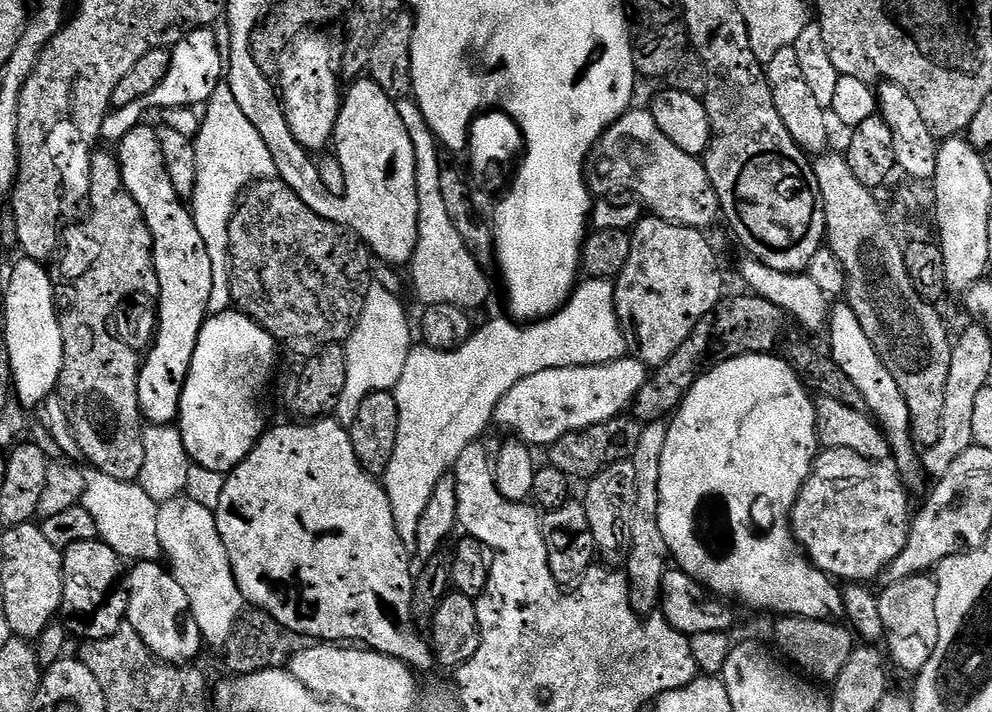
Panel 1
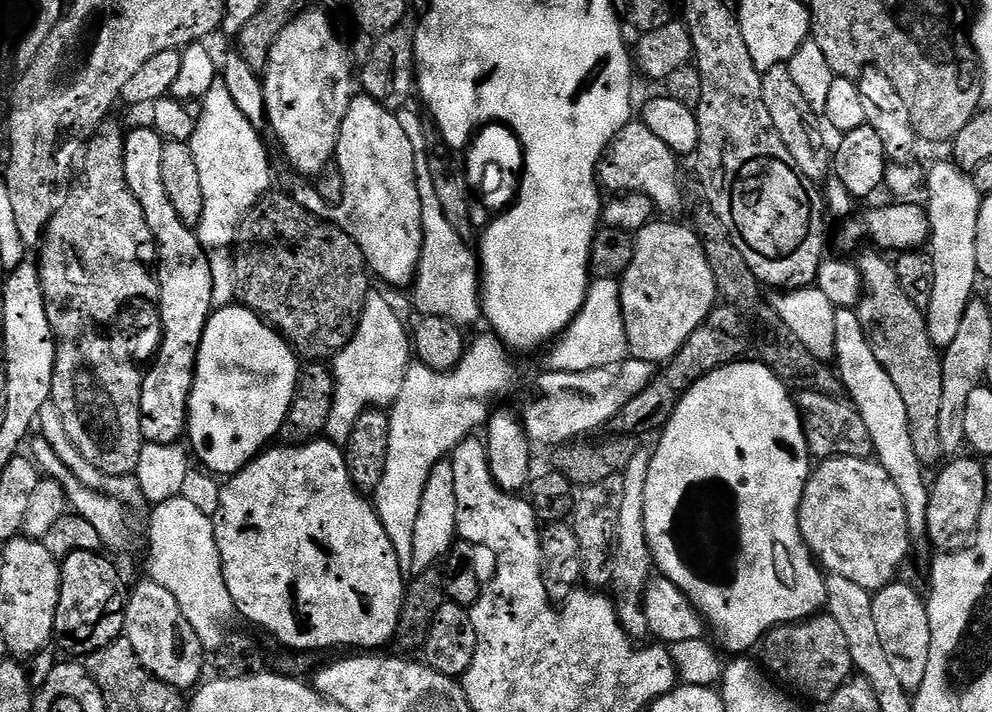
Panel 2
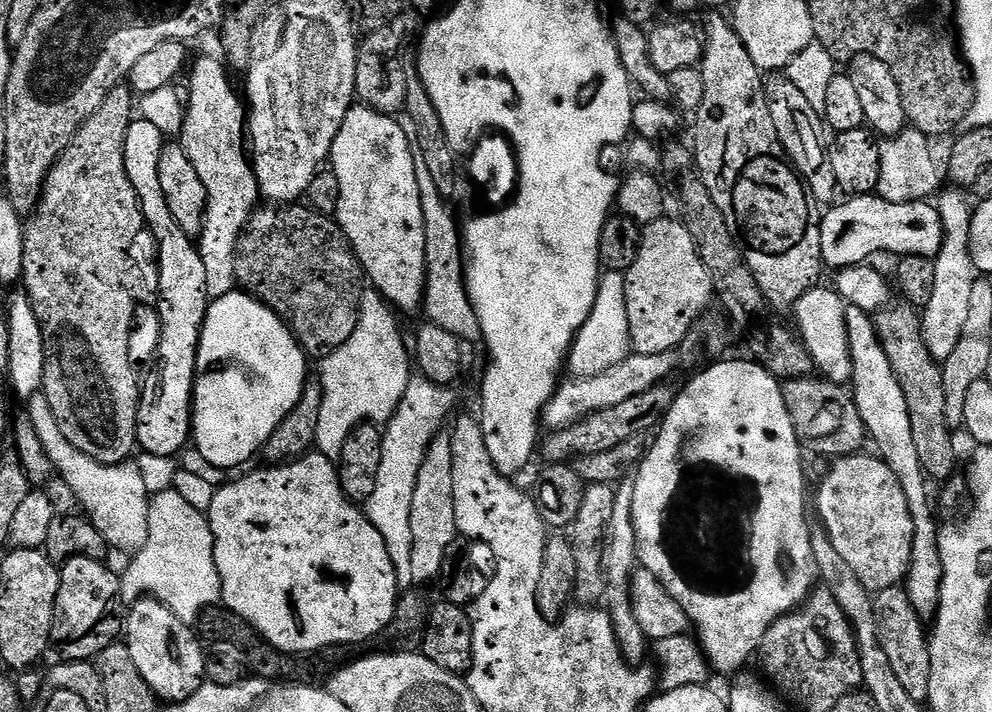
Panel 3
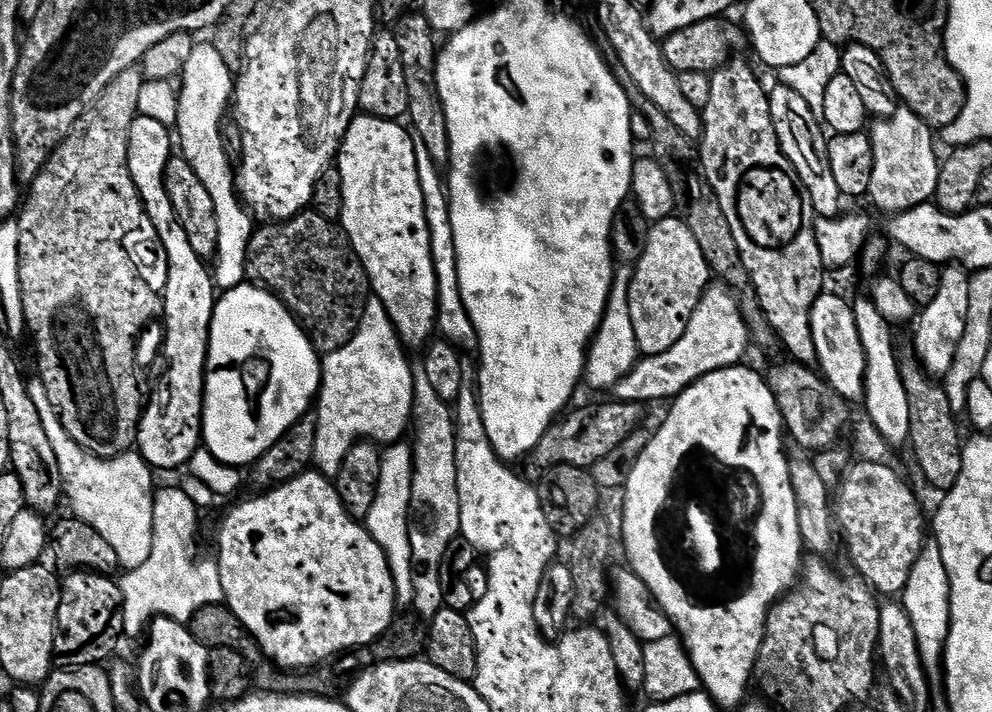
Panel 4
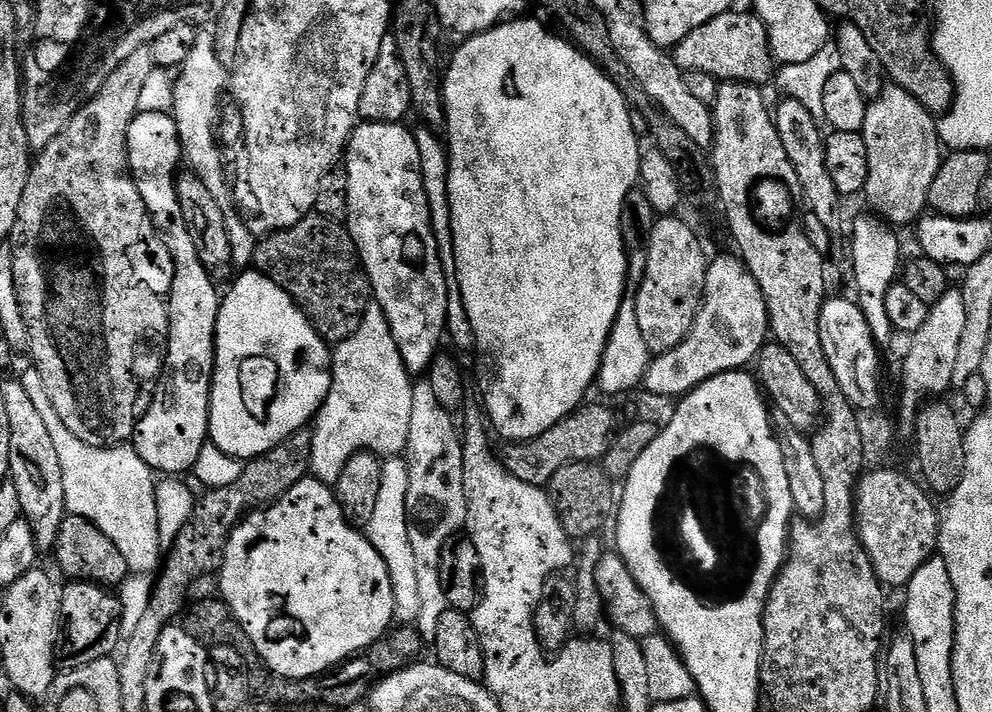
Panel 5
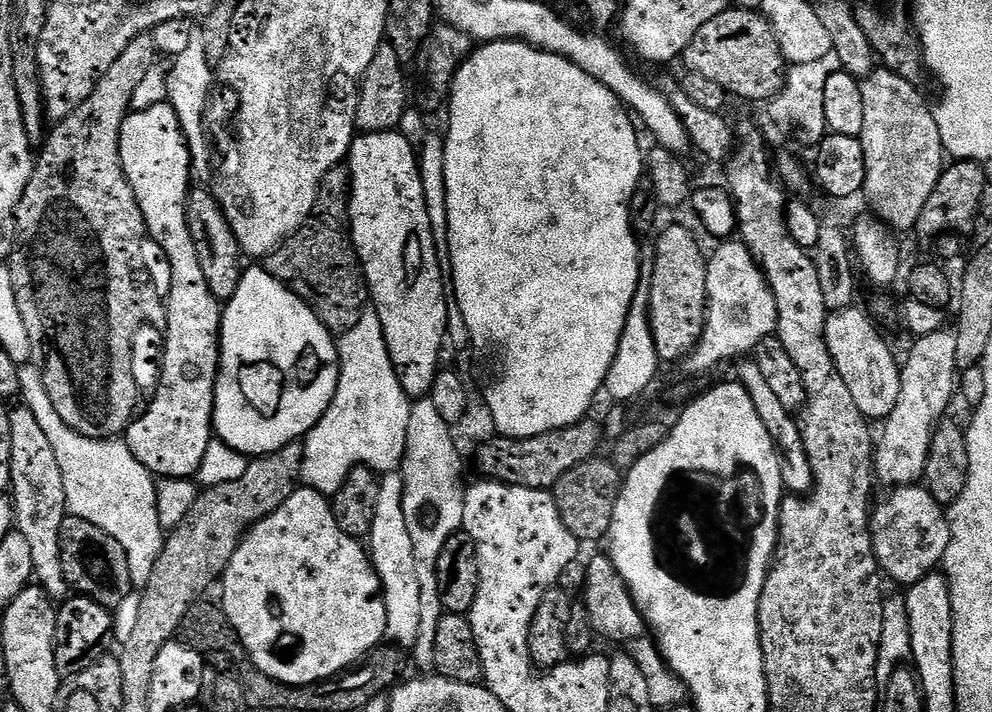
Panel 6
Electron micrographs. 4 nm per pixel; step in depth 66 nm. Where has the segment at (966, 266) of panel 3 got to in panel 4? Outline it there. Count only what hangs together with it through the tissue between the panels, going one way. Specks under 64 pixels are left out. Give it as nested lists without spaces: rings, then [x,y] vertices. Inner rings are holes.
[[[948,266],[940,273],[938,298],[934,302],[923,305],[918,319],[915,321],[916,345],[914,351],[920,365],[933,378],[943,378],[954,362],[954,354],[958,354],[958,342],[962,342],[962,334],[966,331],[966,314],[970,310],[969,273],[959,266]]]

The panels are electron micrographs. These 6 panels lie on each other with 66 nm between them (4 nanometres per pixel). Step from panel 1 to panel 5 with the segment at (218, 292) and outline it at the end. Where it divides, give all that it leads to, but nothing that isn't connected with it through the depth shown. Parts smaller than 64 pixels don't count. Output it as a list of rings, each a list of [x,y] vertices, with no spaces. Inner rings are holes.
[[[197,35],[194,50],[190,50],[190,58],[186,58],[186,62],[178,69],[174,106],[170,115],[178,126],[180,151],[186,164],[189,164],[187,167],[192,174],[202,180],[210,193],[214,194],[215,201],[221,206],[222,214],[225,215],[230,249],[233,250],[233,265],[237,269],[244,270],[252,264],[252,255],[256,252],[258,240],[246,220],[232,209],[232,192],[228,189],[228,180],[224,177],[224,160],[220,157],[219,146],[216,145],[216,107],[220,104],[220,95],[226,92],[229,80],[226,65],[218,62],[218,54],[212,45],[211,35]]]

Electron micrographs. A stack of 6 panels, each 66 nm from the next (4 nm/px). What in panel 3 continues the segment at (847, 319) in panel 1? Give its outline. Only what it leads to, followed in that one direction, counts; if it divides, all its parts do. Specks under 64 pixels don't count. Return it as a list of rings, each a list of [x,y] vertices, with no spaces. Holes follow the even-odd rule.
[[[848,308],[848,340],[852,343],[852,371],[854,373],[854,384],[860,388],[872,388],[872,401],[866,404],[866,424],[870,429],[870,436],[876,439],[879,455],[885,464],[891,464],[894,470],[894,478],[902,486],[902,494],[906,494],[906,502],[910,506],[910,514],[914,518],[914,550],[912,551],[912,572],[916,576],[916,592],[914,588],[914,599],[918,614],[925,618],[935,617],[940,609],[940,595],[942,594],[942,554],[938,546],[940,528],[936,524],[936,516],[932,513],[932,500],[928,497],[929,477],[924,474],[924,467],[918,458],[918,450],[914,447],[914,430],[910,426],[910,410],[906,406],[906,394],[902,394],[902,386],[890,366],[890,358],[886,358],[886,350],[882,350],[880,339],[876,333],[876,325],[869,313],[863,312],[861,308]]]

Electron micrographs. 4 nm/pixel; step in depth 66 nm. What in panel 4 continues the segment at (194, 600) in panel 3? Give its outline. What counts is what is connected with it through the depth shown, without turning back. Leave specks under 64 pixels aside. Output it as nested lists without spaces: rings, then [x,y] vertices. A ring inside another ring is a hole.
[[[174,484],[162,489],[161,492],[159,489],[153,495],[152,501],[154,502],[154,543],[151,546],[150,558],[146,558],[141,568],[125,571],[124,580],[119,581],[124,595],[124,636],[128,638],[138,635],[139,632],[141,635],[155,616],[169,616],[180,624],[188,624],[193,614],[202,610],[202,606],[221,603],[224,598],[219,563],[215,559],[196,557],[199,509],[182,489]]]

